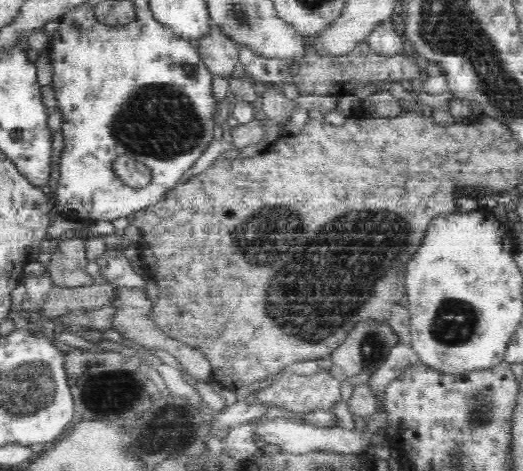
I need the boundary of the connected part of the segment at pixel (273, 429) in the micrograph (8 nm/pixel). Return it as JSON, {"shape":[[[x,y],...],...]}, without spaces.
{"shape":[[[376,410],[373,415],[366,417],[365,420],[366,427],[364,428],[364,433],[361,433],[357,429],[346,431],[338,425],[333,427],[319,427],[315,424],[304,424],[299,419],[276,417],[258,421],[257,426],[253,429],[253,438],[260,443],[278,445],[282,451],[289,451],[293,455],[301,455],[301,453],[307,451],[326,451],[335,455],[347,455],[347,453],[360,455],[371,445],[370,438],[375,431],[377,429],[385,430],[388,417],[385,412]]]}

